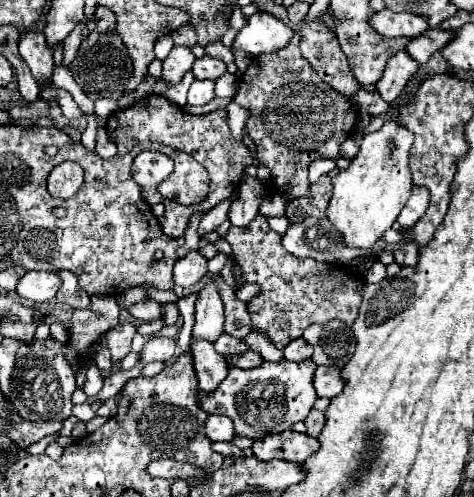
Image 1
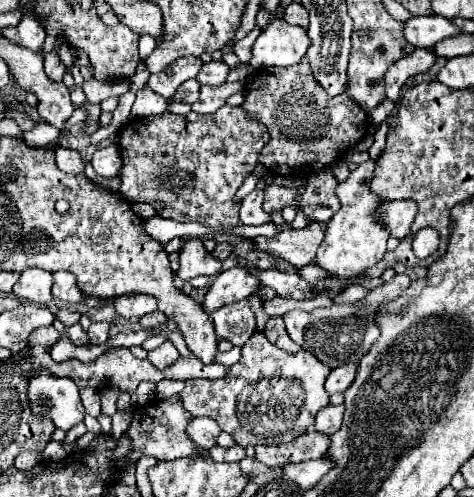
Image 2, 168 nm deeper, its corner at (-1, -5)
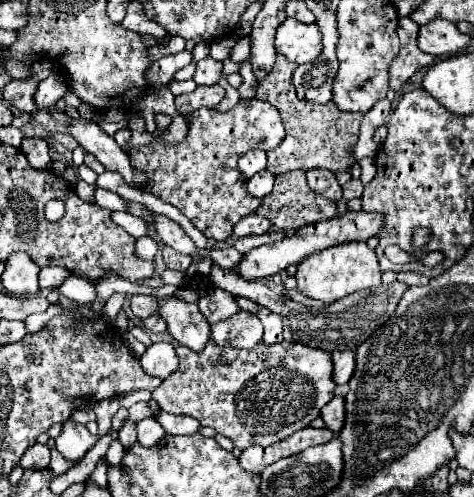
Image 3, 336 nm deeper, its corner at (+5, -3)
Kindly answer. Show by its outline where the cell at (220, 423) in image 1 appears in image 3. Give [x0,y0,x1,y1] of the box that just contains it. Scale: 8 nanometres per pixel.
[156,412,202,436]

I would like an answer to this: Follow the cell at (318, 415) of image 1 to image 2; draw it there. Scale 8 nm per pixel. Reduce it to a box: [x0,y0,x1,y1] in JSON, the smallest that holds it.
[314,404,344,434]

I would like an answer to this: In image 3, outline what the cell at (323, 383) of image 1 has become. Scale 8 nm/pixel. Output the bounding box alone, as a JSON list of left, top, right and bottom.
[332,350,354,384]

